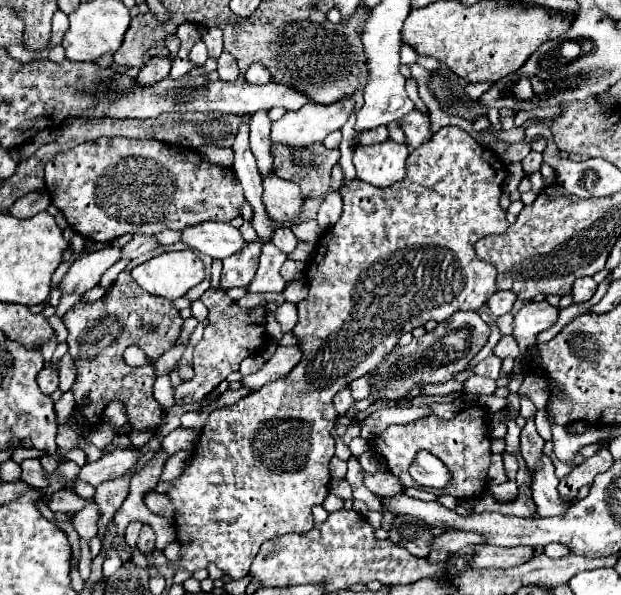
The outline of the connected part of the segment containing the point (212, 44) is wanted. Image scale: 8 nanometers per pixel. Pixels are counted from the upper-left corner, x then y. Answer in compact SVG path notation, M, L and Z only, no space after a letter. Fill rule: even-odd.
M212 27L205 29L202 33L202 40L208 48L209 57L218 58L223 52L223 33L220 28Z

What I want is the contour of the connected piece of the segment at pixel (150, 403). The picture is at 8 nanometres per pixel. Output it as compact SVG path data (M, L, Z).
M125 270L119 274L109 292L97 302L77 302L65 316L63 322L69 330L69 354L77 366L77 382L73 384L73 394L77 402L89 400L83 404L81 412L91 428L101 424L103 408L111 400L121 400L127 408L127 420L135 430L149 430L163 424L163 410L153 398L155 370L153 364L131 368L123 360L123 352L129 346L139 346L149 360L157 360L165 350L169 350L181 332L183 318L179 310L165 298L145 292L133 276Z

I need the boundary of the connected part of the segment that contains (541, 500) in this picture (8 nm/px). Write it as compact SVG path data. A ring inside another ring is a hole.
M543 455L540 466L532 478L532 497L537 504L539 516L563 516L569 506L565 502L561 502L561 498L559 498L559 492L557 492L559 478L555 474L552 460Z

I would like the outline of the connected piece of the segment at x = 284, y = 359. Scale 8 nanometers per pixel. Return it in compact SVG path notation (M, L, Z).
M279 346L277 352L273 354L273 358L255 374L249 374L243 378L243 386L251 388L251 390L259 390L263 384L285 378L301 360L301 348L297 346Z

